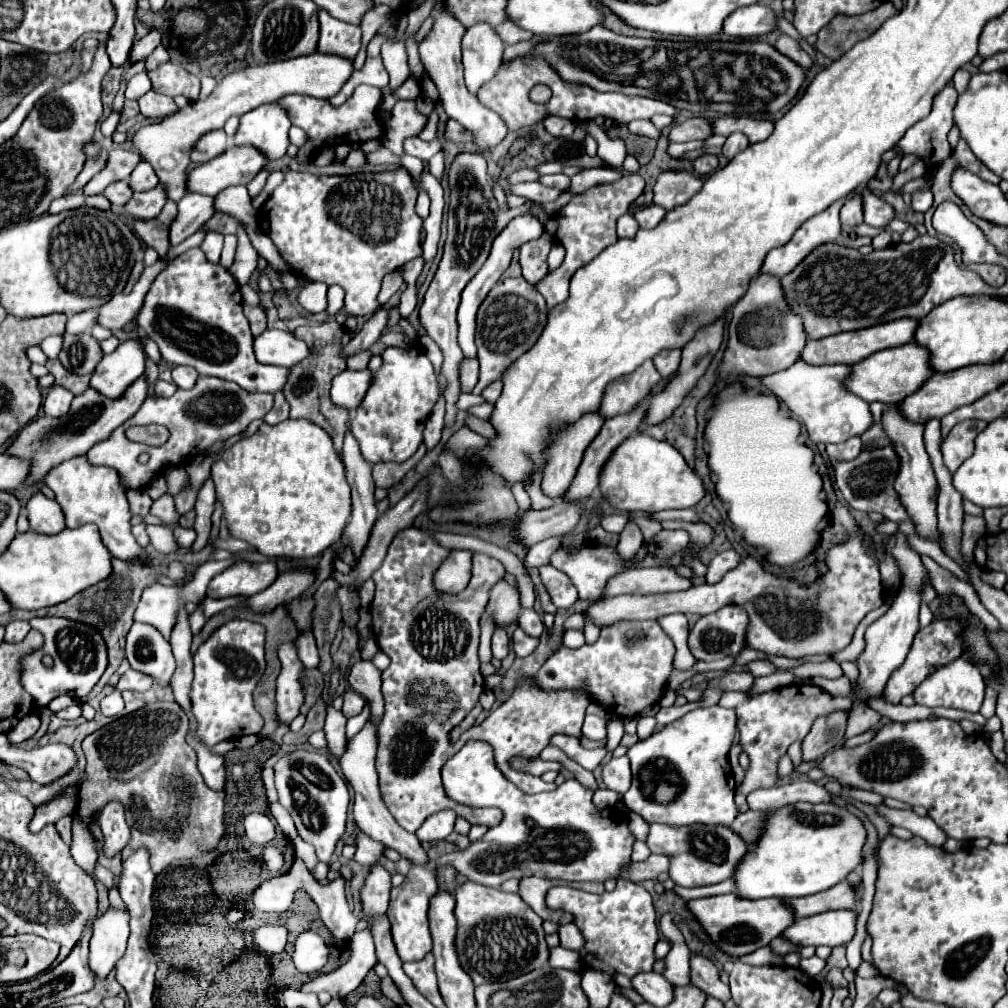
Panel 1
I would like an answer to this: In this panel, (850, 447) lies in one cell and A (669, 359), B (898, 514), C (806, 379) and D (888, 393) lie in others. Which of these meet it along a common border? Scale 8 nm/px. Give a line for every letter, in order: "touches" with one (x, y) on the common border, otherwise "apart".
A: apart
B: touches (847, 460)
C: touches (843, 441)
D: apart

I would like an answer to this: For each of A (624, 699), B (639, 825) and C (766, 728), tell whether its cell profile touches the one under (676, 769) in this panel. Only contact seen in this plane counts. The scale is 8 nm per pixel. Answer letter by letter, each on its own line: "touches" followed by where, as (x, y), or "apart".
A: apart
B: touches (640, 815)
C: touches (733, 710)

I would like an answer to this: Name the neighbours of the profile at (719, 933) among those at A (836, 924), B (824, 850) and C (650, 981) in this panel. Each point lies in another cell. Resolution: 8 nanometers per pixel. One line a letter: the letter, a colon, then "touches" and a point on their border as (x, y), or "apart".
A: touches (787, 927)
B: touches (756, 898)
C: apart

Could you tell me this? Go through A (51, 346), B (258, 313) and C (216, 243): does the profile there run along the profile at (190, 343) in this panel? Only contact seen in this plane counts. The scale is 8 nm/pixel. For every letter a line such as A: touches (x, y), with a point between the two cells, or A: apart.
A: apart
B: touches (247, 321)
C: touches (207, 258)

